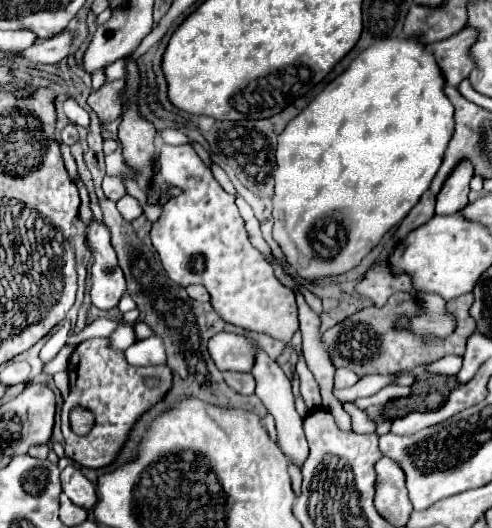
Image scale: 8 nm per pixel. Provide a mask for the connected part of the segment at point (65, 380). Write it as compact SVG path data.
M68 371L56 373L53 379L56 387L61 392L62 398L65 400L70 393Z

